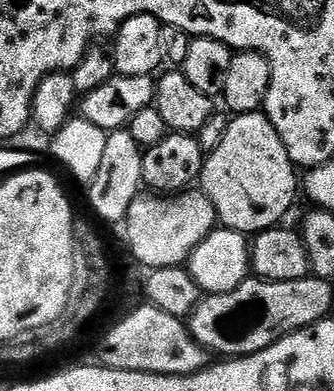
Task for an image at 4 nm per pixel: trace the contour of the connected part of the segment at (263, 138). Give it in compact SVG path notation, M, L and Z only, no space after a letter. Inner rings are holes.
M255 112L253 114L240 114L230 118L228 132L224 132L224 140L220 140L220 145L216 148L216 152L205 155L202 164L200 189L215 206L217 221L221 223L225 229L235 230L247 236L253 236L260 233L262 230L270 230L273 226L279 225L279 223L283 221L282 217L293 208L294 197L300 194L300 178L297 178L294 173L296 173L296 167L293 160L288 156L288 148L284 148L284 140L280 140L280 132L276 132L274 125L266 119L265 113Z

